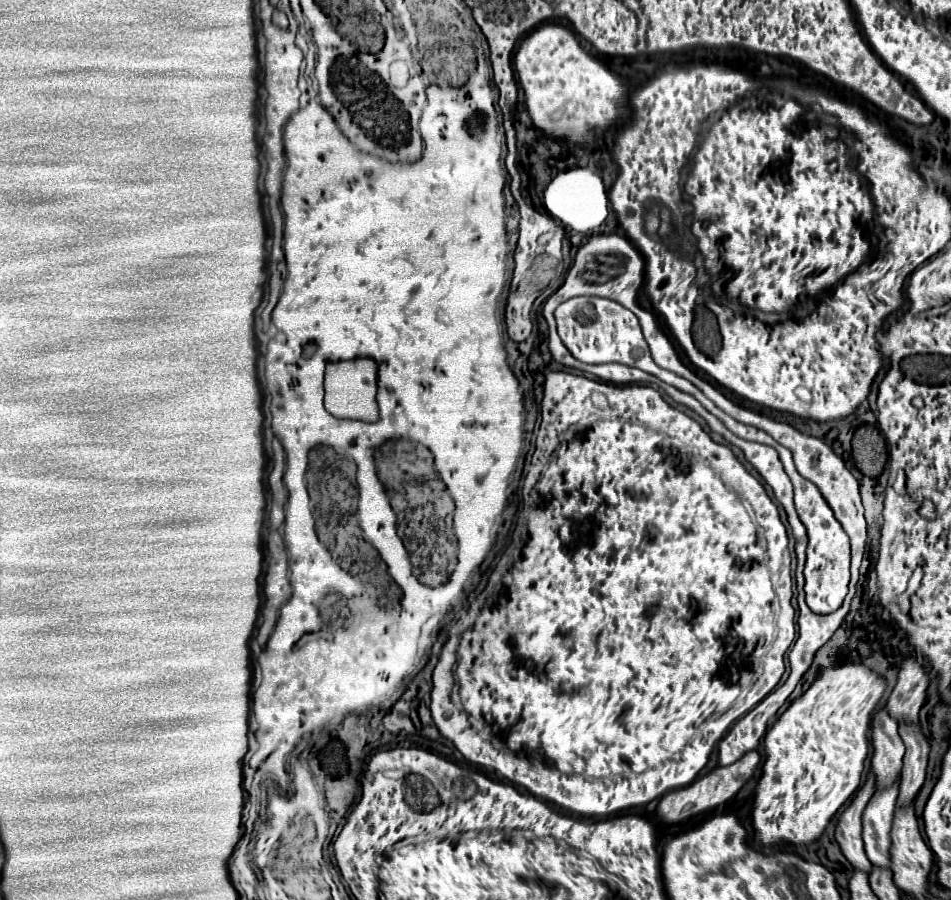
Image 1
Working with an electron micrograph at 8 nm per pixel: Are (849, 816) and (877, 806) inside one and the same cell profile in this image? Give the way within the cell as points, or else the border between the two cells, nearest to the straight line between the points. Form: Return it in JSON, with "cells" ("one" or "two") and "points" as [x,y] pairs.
{"cells":"two","points":[[873,864],[864,853],[863,841],[860,841],[860,815],[863,813],[864,807],[867,805],[868,799],[873,795],[876,787]]}

